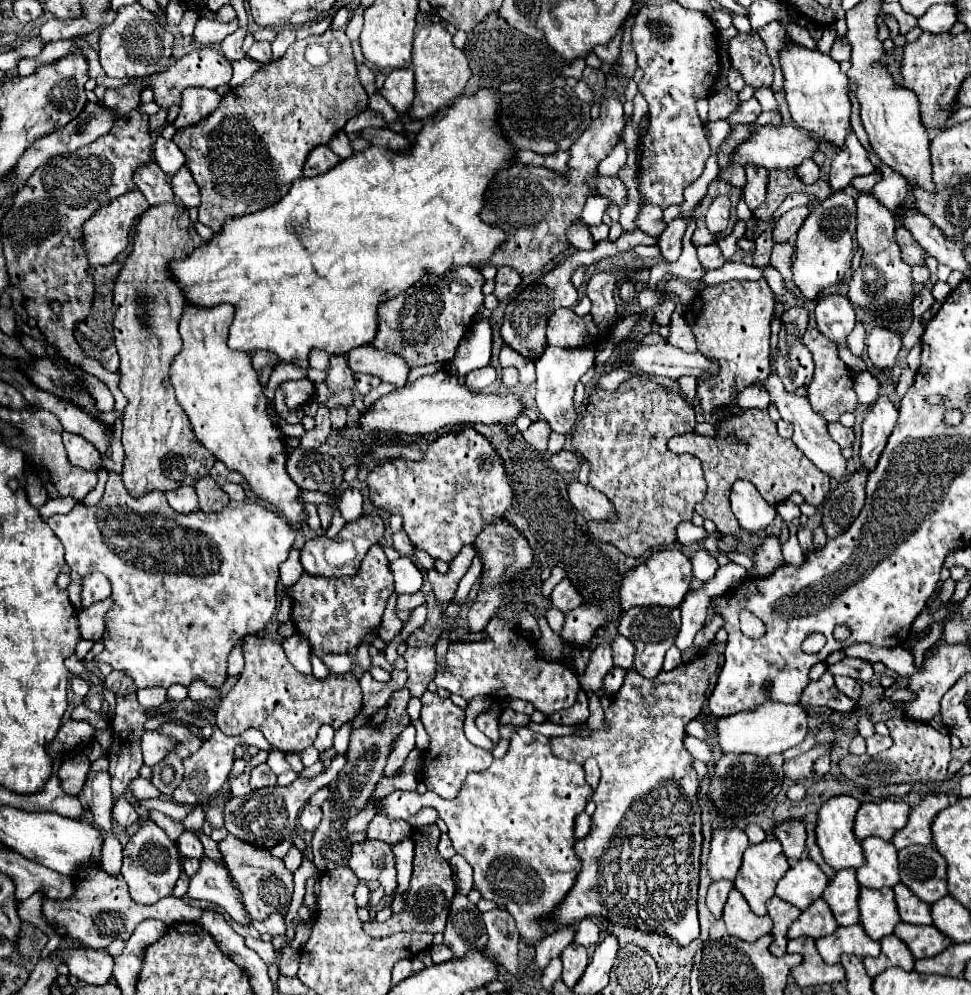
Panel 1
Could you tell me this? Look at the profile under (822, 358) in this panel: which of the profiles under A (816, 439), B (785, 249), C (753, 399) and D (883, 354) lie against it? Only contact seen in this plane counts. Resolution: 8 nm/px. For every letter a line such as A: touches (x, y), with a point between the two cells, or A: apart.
A: touches (815, 411)
B: apart
C: apart
D: apart

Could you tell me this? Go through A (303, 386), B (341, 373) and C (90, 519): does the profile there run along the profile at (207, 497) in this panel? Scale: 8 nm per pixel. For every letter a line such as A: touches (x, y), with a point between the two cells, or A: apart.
A: apart
B: apart
C: touches (213, 511)

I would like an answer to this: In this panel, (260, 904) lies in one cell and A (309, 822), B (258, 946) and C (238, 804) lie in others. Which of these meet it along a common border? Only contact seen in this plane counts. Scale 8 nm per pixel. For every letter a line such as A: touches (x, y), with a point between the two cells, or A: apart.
A: apart
B: apart
C: touches (247, 842)

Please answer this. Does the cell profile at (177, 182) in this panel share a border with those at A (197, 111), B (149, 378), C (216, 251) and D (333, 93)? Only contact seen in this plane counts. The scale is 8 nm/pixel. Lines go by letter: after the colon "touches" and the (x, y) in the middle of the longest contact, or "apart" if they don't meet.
A: apart
B: touches (183, 203)
C: apart
D: touches (195, 183)

